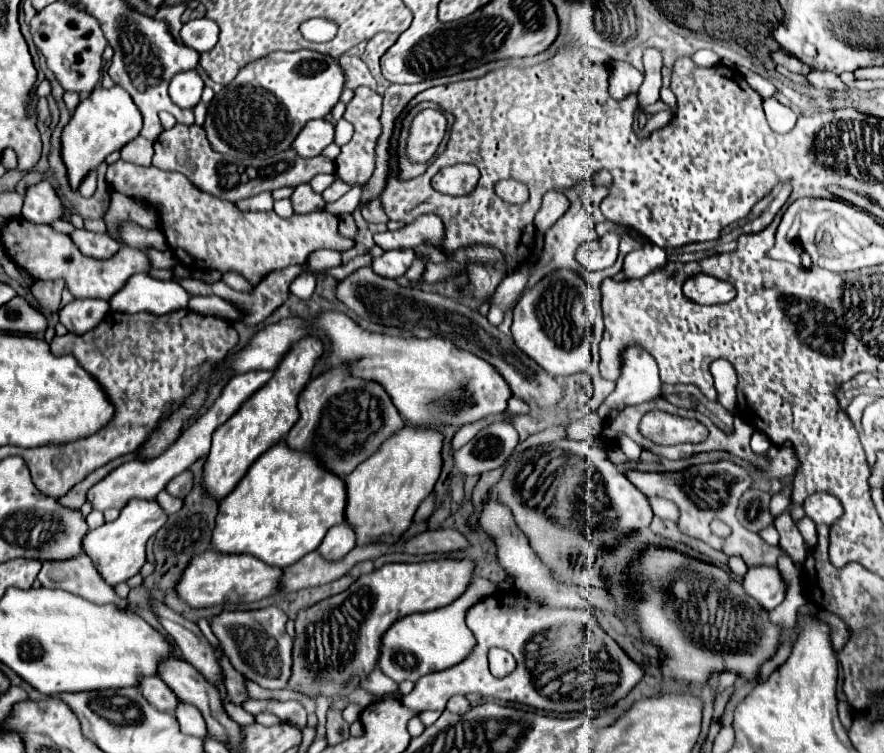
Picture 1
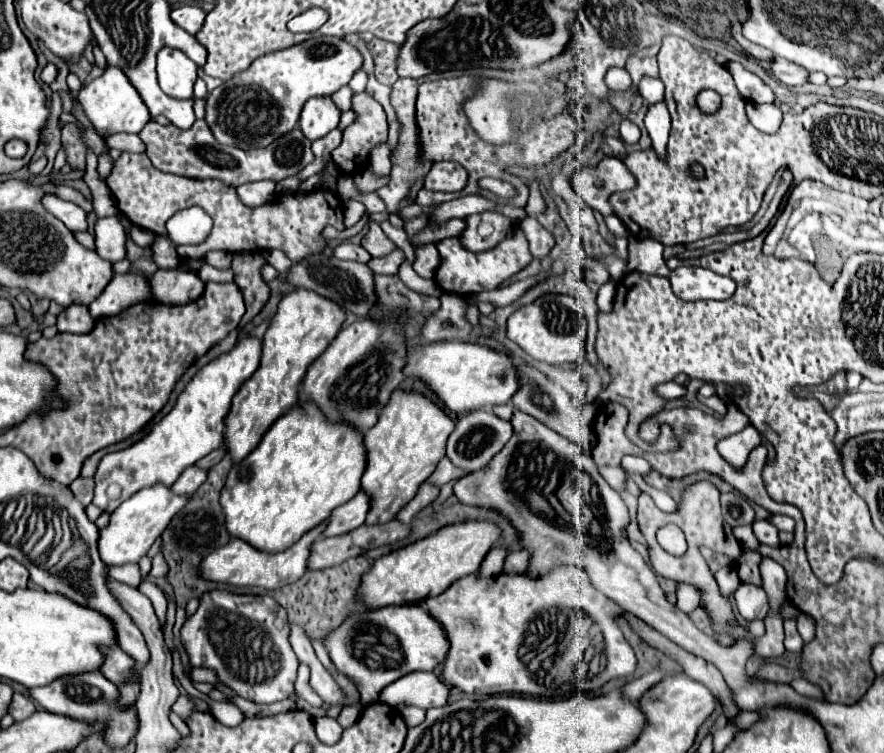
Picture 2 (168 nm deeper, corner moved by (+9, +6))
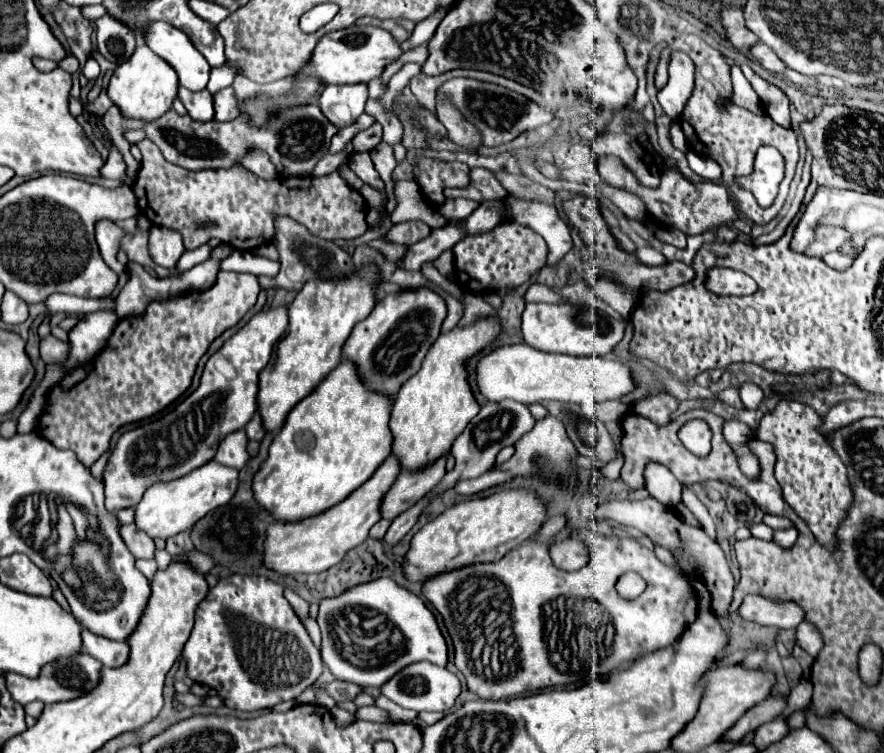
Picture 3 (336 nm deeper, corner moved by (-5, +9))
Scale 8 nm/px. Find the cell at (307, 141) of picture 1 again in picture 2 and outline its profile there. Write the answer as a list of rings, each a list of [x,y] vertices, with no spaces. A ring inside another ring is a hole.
[[[330,96],[310,98],[304,104],[298,126],[302,128],[306,138],[316,140],[326,136],[330,130],[334,130],[340,124],[340,116],[342,116],[342,110],[332,102]]]

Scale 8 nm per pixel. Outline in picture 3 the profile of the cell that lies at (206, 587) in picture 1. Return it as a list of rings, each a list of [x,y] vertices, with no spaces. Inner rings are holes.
[[[390,455],[380,465],[380,469],[370,477],[370,481],[366,481],[360,489],[356,489],[352,497],[344,499],[344,503],[338,503],[336,507],[316,517],[302,519],[298,523],[284,523],[284,521],[272,523],[266,529],[266,539],[264,539],[264,557],[262,557],[264,567],[268,567],[278,575],[296,575],[296,573],[320,573],[340,563],[346,551],[358,547],[368,537],[370,527],[380,519],[378,513],[380,501],[394,483],[398,473],[400,465],[396,463],[396,457]]]

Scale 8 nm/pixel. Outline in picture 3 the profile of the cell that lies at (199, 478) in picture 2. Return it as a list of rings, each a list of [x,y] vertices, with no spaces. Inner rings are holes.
[[[236,431],[230,433],[228,437],[224,437],[218,445],[218,451],[214,455],[214,461],[226,467],[234,467],[234,469],[242,469],[244,463],[250,459],[250,455],[246,453],[246,433],[244,431]]]

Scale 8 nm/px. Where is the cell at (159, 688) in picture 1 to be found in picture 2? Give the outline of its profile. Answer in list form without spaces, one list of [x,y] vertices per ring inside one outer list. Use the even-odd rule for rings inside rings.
[[[102,646],[102,656],[104,656],[104,662],[102,662],[102,668],[100,672],[114,684],[122,684],[122,682],[128,682],[130,680],[130,674],[134,674],[138,678],[138,670],[136,670],[136,664],[130,656],[126,656],[126,652],[122,652],[118,646],[114,648],[108,648],[108,646]]]

